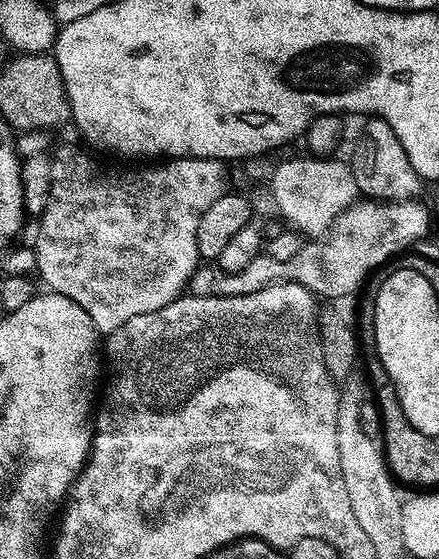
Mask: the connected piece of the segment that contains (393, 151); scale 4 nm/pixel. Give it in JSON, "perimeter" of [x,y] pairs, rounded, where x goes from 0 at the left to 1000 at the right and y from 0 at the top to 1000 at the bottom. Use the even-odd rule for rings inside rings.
{"perimeter":[[[856,209],[834,211],[829,220],[831,229],[804,263],[804,284],[800,283],[820,347],[861,360],[902,360],[957,351],[964,322],[945,309],[936,288],[927,288],[927,274],[918,274],[918,259],[909,259],[909,245],[900,245],[891,224]]]}

